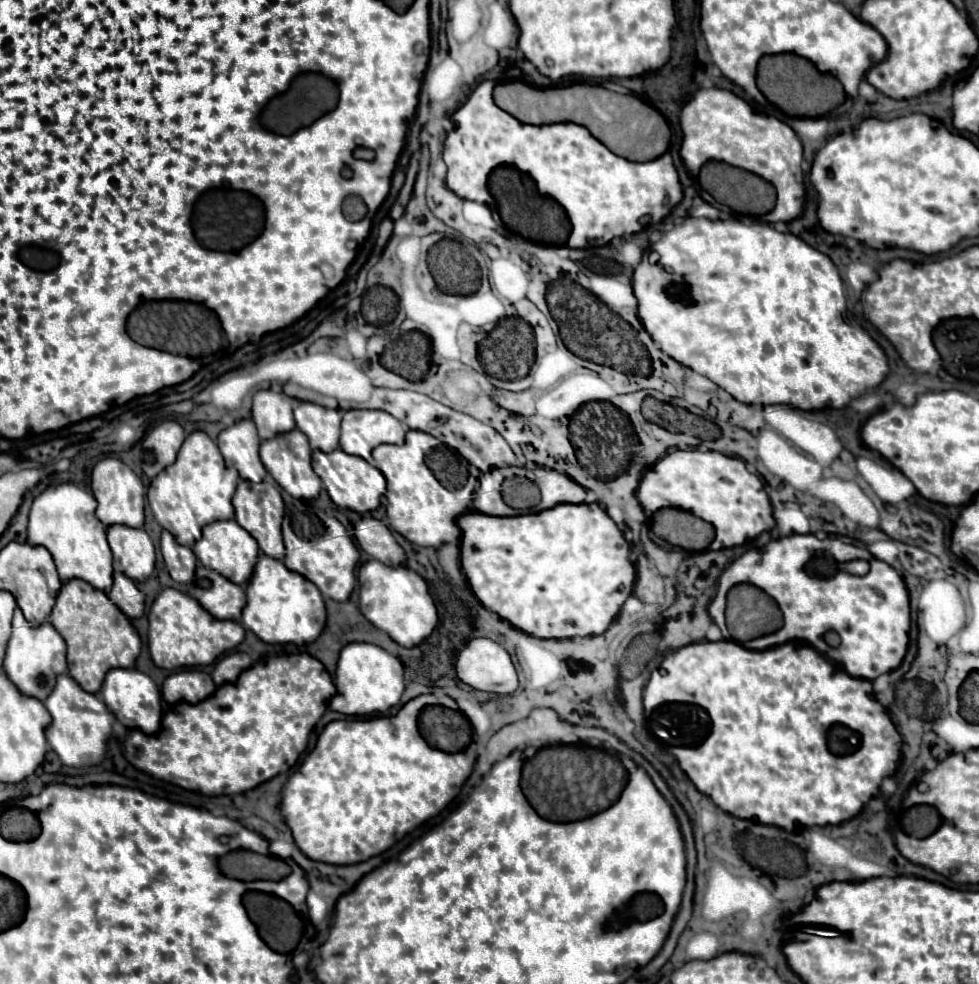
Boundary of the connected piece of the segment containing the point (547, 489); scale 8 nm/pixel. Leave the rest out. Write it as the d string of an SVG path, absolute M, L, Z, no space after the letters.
M538 468L534 482L540 486L540 492L542 492L540 510L548 510L556 504L582 504L586 498L586 488L582 488L570 476L560 474L556 470L544 468L544 472L542 472Z

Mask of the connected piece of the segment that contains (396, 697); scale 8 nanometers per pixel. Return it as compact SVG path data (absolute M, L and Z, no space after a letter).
M352 642L342 648L334 684L338 694L330 700L330 708L348 716L368 716L374 712L386 712L400 702L405 690L404 666L400 660L380 646Z

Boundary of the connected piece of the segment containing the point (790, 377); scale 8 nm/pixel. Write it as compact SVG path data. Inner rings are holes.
M737 216L732 220L708 220L708 218L688 218L684 224L674 226L670 232L666 232L656 244L652 244L652 250L660 254L660 260L652 266L648 258L644 256L642 264L634 270L632 286L634 286L634 296L638 298L638 316L644 322L644 328L650 332L652 340L660 344L660 348L670 354L674 360L680 364L692 368L694 372L710 378L714 384L718 384L722 390L726 390L732 398L744 404L790 404L798 410L820 410L830 404L830 408L844 408L850 400L862 396L866 390L878 388L882 380L888 374L888 356L880 348L878 342L872 340L872 336L860 326L852 326L848 322L848 306L846 306L846 296L844 296L844 284L840 280L838 268L834 262L818 252L816 248L808 246L804 240L800 240L794 234L782 234L774 230L771 224L762 223L758 219L750 216ZM672 282L680 282L688 286L690 302L678 302L674 300L666 288Z

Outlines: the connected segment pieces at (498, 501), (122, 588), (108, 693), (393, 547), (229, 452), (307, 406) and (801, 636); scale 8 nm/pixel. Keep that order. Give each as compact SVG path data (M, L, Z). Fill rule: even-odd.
M490 470L486 472L480 480L478 480L478 488L474 494L474 508L482 514L490 514L490 516L514 516L516 510L506 506L500 494L500 486L502 486L502 472L500 470Z
M114 572L114 586L108 596L130 620L140 618L144 614L144 594L136 588L134 580L130 580L126 574Z
M114 668L106 674L100 696L104 704L110 708L110 712L114 712L116 720L122 722L124 726L142 730L144 734L158 732L160 720L162 720L162 704L160 704L158 686L152 682L150 676L132 668Z
M362 518L354 524L354 536L364 552L368 552L374 560L382 560L382 564L404 564L406 552L396 542L394 534L376 518Z
M240 420L218 436L218 448L228 466L236 468L244 480L262 482L266 468L260 462L260 438L252 420Z
M300 402L294 410L296 426L302 430L312 446L312 450L332 452L338 448L340 438L340 412L330 410L312 402Z
M794 534L772 540L762 550L748 550L740 558L732 560L722 572L718 586L720 590L708 608L714 622L722 628L726 640L730 638L728 630L724 628L726 594L732 586L742 582L754 584L770 594L784 614L784 626L774 634L750 640L750 650L766 650L790 640L808 640L818 652L840 664L850 676L866 680L874 680L880 674L896 670L908 650L910 602L906 584L890 564L874 558L866 548L858 548L830 536L820 540L814 534ZM824 554L838 558L838 562L860 558L868 560L870 572L866 576L852 576L848 572L820 576L804 570L814 556Z

